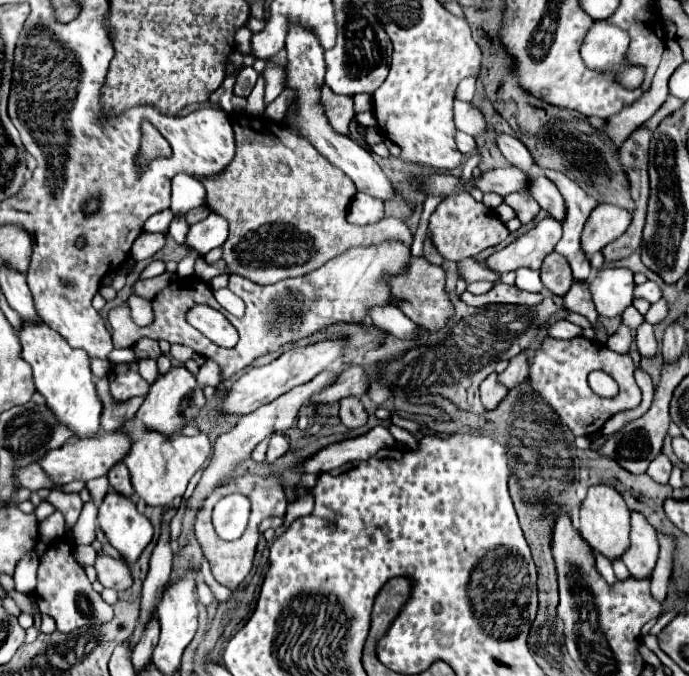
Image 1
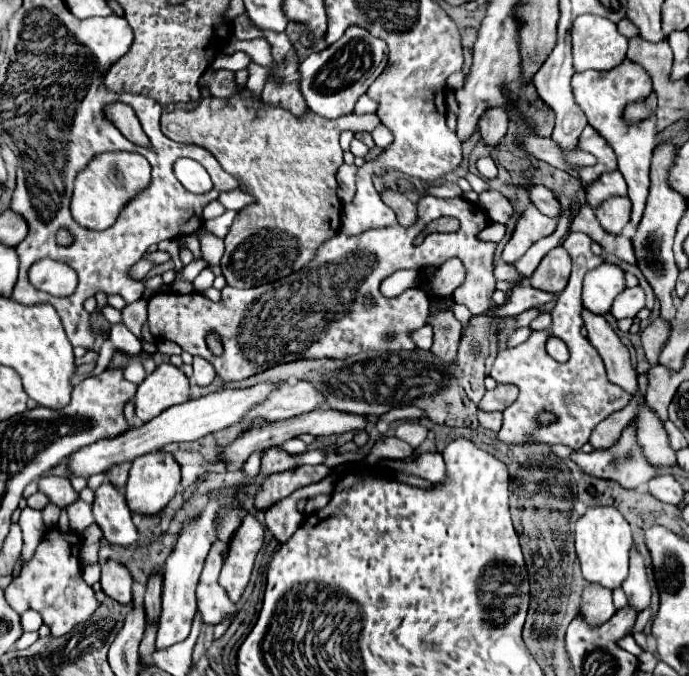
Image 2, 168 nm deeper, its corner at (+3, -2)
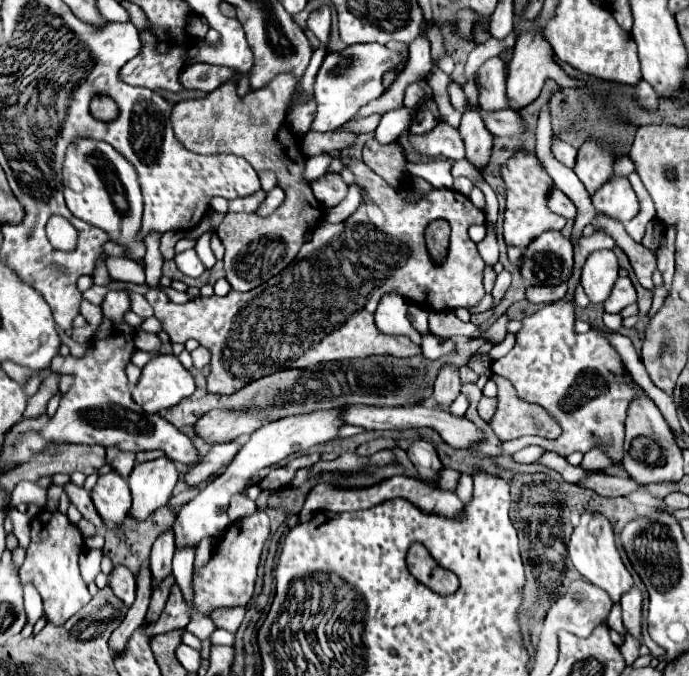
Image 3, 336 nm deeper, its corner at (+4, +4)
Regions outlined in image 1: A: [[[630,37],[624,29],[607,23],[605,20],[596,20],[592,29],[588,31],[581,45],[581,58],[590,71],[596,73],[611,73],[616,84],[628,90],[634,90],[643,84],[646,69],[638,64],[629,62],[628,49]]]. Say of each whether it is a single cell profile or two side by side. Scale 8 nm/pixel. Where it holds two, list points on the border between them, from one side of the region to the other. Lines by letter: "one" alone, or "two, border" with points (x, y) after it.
A: one

